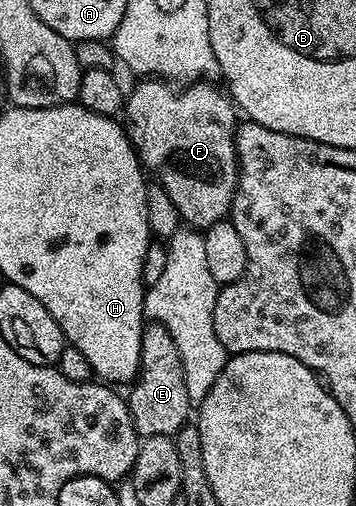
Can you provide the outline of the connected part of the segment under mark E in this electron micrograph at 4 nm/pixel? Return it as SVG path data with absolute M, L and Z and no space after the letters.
M155 322L145 323L140 368L136 372L136 379L131 388L132 393L126 396L128 413L134 422L134 430L141 438L145 436L175 437L178 429L189 423L190 401L182 370L182 358L166 326Z

